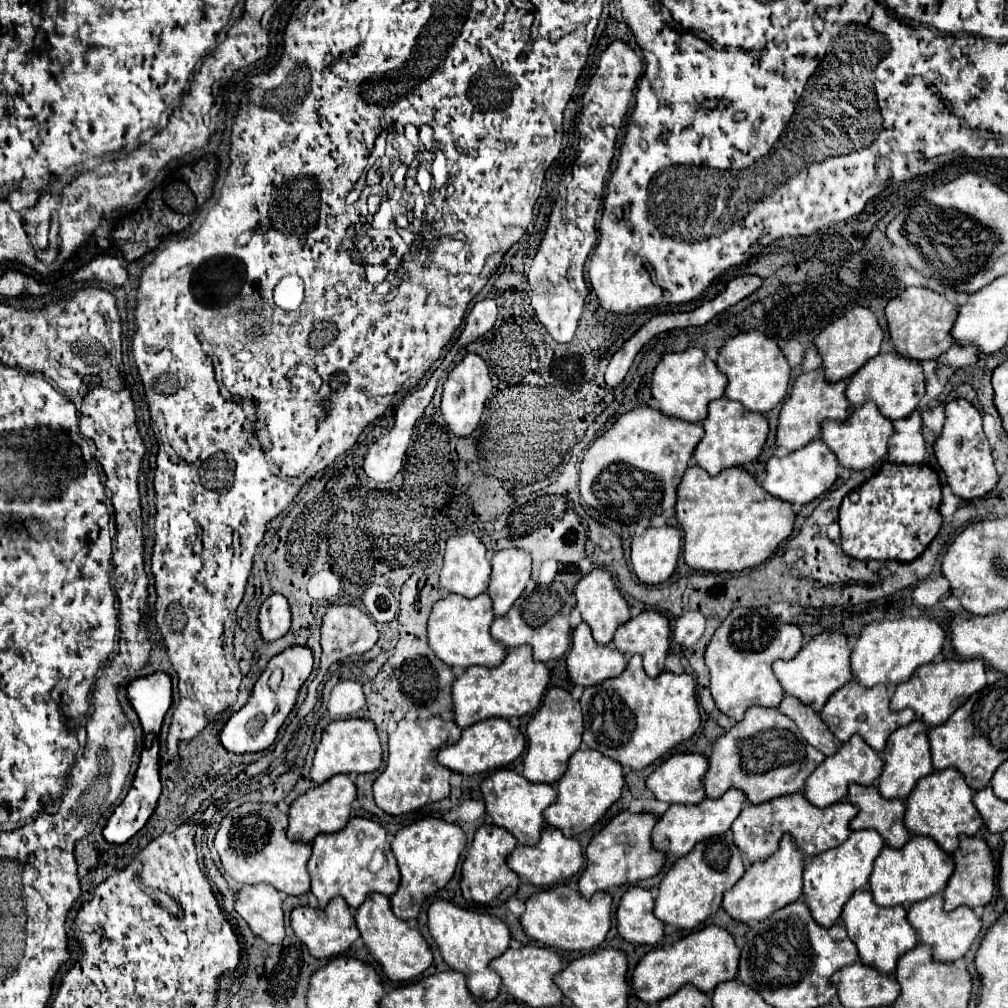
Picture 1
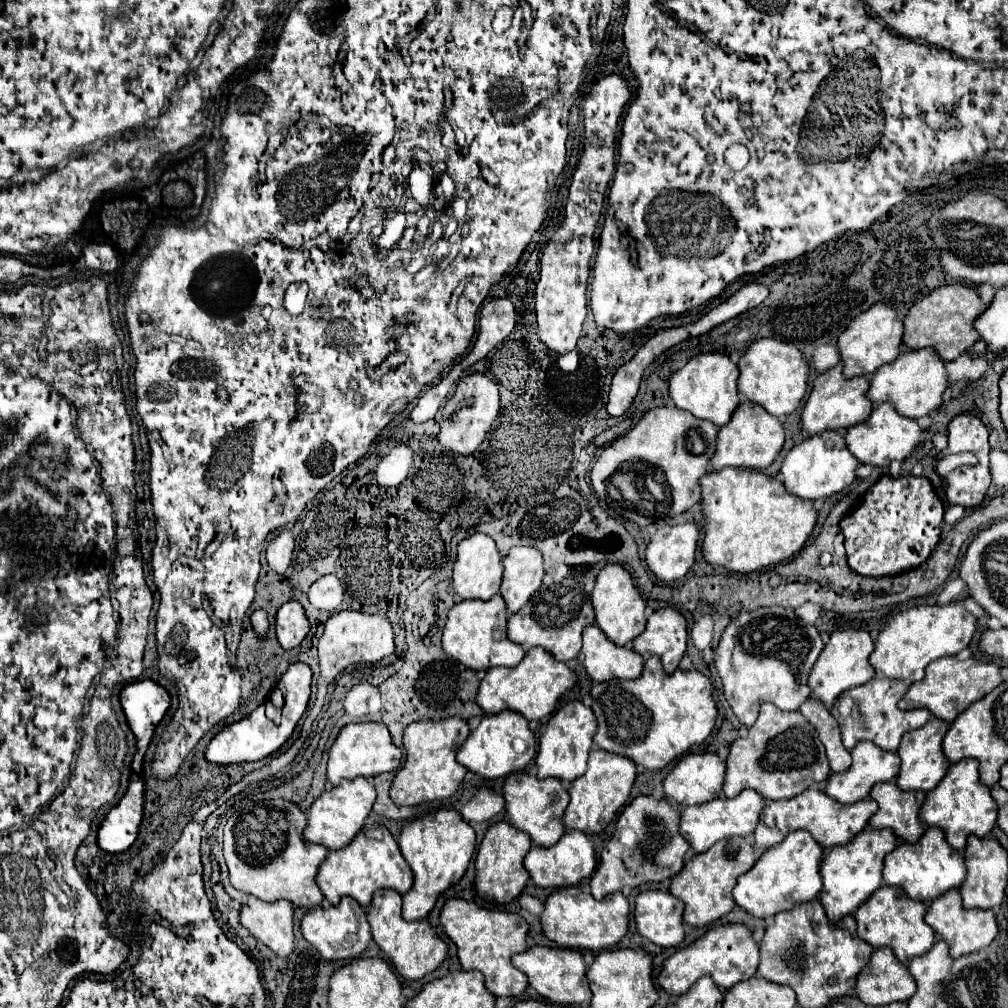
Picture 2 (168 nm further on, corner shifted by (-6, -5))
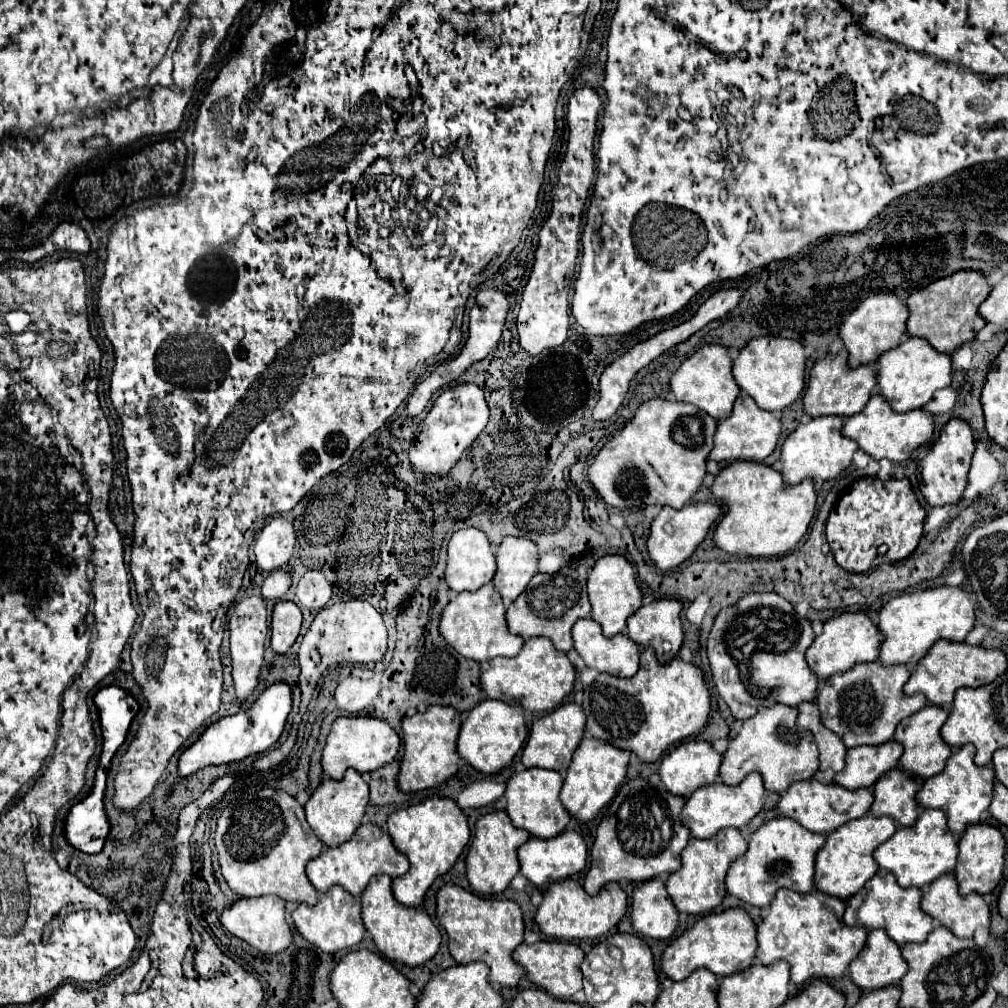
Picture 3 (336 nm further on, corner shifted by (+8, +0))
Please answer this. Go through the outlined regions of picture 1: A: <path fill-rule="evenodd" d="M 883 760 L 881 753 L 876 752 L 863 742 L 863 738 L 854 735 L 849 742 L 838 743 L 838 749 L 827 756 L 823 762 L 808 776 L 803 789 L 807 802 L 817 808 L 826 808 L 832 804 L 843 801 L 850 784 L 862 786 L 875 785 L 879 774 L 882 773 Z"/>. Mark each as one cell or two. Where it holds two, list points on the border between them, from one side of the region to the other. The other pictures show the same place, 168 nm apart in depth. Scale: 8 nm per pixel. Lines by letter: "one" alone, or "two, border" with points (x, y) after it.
A: one

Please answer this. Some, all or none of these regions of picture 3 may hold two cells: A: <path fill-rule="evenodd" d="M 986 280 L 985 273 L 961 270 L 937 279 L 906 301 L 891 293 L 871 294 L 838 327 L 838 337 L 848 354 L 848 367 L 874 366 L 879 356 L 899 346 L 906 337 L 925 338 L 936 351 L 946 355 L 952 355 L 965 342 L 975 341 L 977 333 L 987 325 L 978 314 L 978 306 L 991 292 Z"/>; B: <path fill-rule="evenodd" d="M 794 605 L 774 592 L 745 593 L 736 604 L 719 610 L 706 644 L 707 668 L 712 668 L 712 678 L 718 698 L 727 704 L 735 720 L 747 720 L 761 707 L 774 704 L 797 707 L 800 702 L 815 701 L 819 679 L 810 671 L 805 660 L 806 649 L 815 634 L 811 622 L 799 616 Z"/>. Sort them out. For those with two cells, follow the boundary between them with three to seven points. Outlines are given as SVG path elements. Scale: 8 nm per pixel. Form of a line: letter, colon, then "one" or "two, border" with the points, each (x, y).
A: two, border (905, 301), (908, 312), (905, 319), (904, 334), (906, 336)
B: one

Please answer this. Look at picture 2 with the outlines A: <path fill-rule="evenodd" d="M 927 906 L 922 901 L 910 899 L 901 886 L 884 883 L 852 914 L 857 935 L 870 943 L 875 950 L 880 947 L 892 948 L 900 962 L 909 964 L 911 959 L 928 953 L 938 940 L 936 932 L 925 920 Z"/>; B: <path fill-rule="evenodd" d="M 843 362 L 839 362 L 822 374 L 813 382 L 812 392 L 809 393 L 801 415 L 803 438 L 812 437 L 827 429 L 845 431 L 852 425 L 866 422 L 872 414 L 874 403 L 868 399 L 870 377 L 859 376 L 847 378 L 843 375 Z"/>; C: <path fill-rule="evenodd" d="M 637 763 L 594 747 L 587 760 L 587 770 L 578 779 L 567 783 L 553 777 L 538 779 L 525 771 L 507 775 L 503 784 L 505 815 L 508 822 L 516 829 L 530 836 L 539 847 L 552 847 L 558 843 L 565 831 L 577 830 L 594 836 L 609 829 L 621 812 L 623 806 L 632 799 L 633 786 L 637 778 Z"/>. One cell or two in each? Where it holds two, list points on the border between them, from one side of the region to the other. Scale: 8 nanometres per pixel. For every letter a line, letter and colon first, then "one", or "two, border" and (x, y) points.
A: one
B: one
C: two, border (568, 785), (569, 801), (562, 816), (566, 830)

